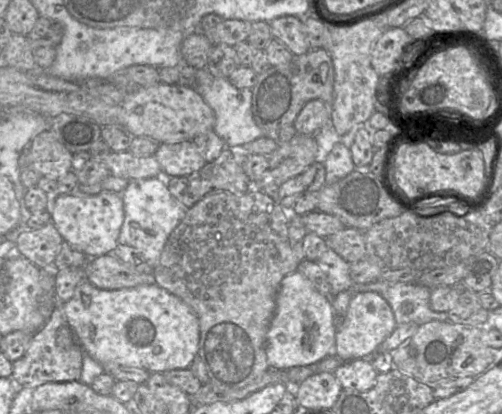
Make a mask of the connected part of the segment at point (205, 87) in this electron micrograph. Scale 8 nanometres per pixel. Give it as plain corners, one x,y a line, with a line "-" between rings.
206,69
195,70
195,88
215,114
213,131
225,141
227,147
248,144
265,137
252,118
250,89
238,89
228,79
215,78

